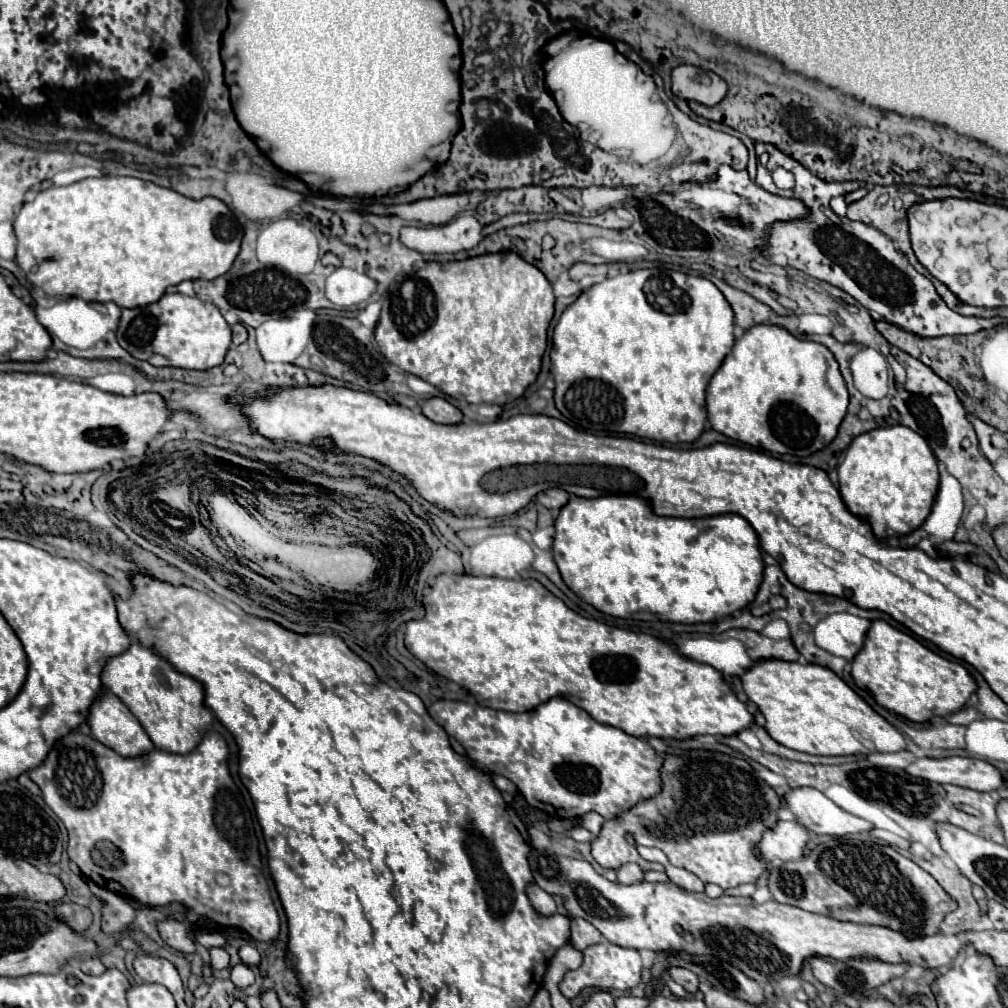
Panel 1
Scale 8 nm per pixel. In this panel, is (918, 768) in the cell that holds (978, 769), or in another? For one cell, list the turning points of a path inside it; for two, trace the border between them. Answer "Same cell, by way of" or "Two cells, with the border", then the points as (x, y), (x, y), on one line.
Same cell, by way of (970, 776)

